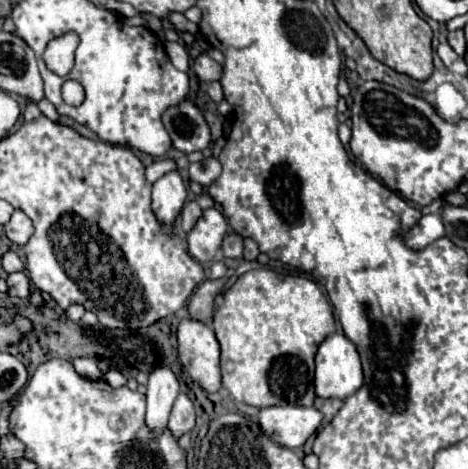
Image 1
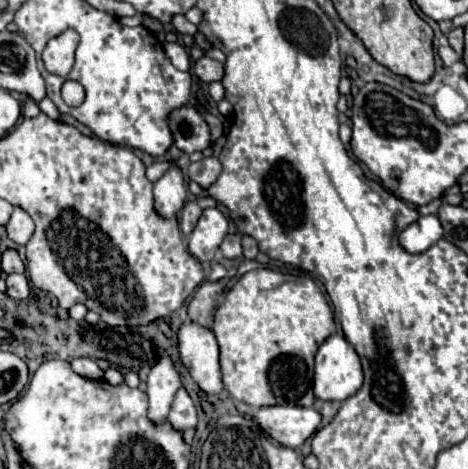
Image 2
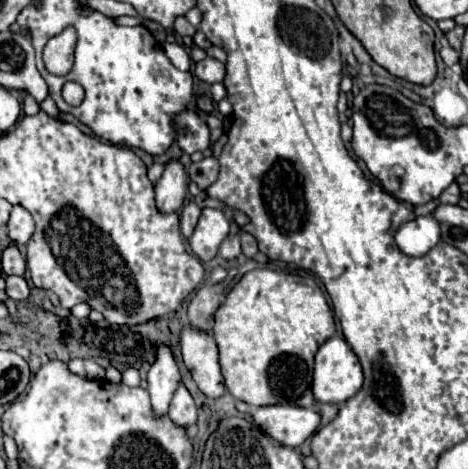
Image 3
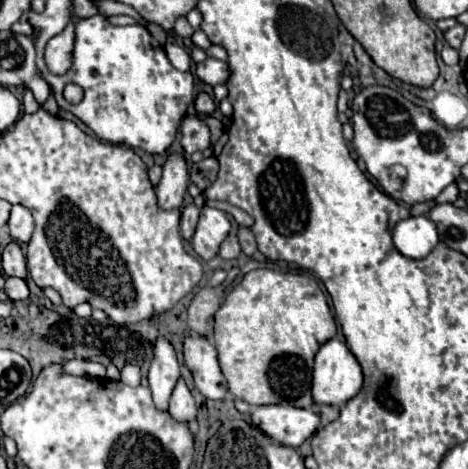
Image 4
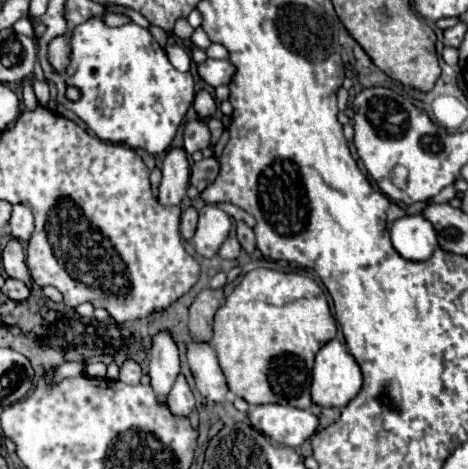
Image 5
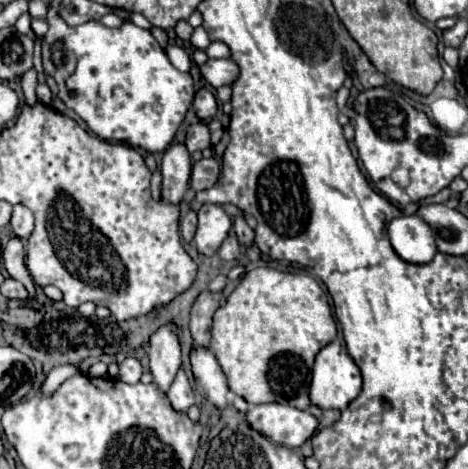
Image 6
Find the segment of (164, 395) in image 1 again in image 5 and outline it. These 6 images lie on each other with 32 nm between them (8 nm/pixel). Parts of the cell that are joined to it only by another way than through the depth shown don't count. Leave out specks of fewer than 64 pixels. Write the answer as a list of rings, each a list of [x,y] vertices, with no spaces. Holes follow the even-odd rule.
[[[160,332],[152,340],[150,350],[150,386],[156,392],[156,400],[166,406],[168,392],[172,390],[172,384],[176,382],[176,376],[180,374],[180,360],[178,360],[178,348],[170,334]]]

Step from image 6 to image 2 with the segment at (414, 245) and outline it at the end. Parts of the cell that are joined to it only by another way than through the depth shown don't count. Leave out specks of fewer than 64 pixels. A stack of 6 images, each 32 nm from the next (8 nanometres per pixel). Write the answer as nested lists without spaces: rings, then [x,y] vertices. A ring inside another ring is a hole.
[[[436,214],[430,216],[420,216],[418,222],[410,224],[404,232],[400,232],[400,244],[412,252],[424,252],[426,248],[430,248],[436,240],[440,240],[444,234],[440,218]]]

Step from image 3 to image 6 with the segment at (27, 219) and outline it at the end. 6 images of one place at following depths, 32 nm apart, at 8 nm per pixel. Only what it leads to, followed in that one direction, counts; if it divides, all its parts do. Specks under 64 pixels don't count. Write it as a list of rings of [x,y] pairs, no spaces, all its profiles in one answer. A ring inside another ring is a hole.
[[[16,204],[14,212],[12,212],[10,226],[12,226],[14,236],[26,240],[34,230],[34,214],[24,204]]]

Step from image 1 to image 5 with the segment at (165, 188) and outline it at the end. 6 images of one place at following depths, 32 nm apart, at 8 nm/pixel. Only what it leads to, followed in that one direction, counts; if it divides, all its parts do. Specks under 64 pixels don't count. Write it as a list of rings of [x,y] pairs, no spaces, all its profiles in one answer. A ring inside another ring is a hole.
[[[170,150],[162,164],[162,182],[158,202],[162,206],[180,206],[190,178],[190,164],[184,150]]]

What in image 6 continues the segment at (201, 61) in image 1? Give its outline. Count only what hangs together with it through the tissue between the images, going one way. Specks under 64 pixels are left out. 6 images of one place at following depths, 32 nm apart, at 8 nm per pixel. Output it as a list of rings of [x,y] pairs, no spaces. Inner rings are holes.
[[[208,58],[200,66],[200,74],[204,76],[204,80],[208,84],[212,84],[214,88],[218,88],[218,86],[232,84],[236,80],[238,66],[232,60],[212,60],[212,58]]]

